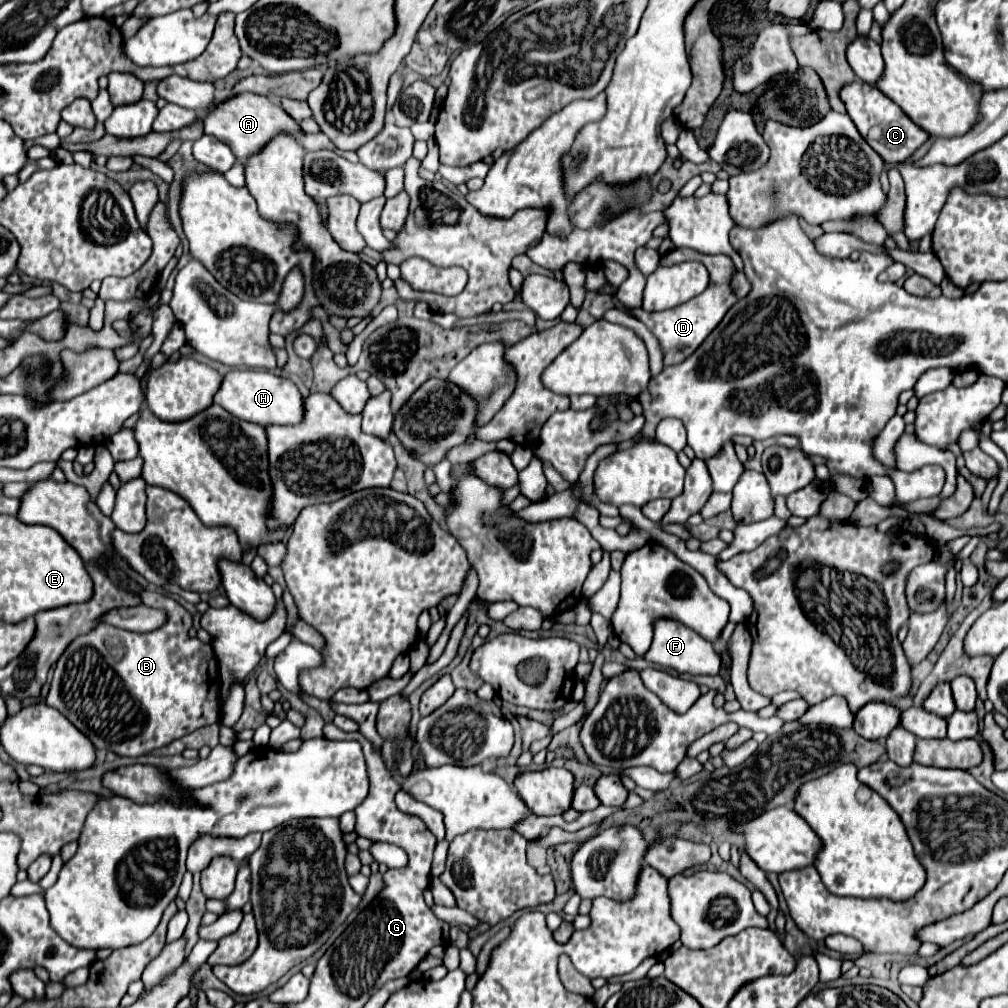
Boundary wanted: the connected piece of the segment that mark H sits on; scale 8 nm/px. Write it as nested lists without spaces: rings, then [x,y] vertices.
[[[230,371],[216,397],[214,403],[224,407],[234,417],[240,417],[250,423],[266,425],[298,425],[300,417],[304,417],[304,397],[300,395],[298,387],[284,377],[276,377],[270,371]]]

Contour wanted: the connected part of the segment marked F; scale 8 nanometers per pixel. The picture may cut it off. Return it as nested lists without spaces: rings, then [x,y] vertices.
[[[658,617],[654,625],[654,641],[648,653],[644,655],[650,663],[676,669],[678,673],[690,673],[690,675],[716,675],[720,671],[720,655],[712,643],[696,635],[686,625],[680,625],[680,621],[668,621],[668,617]]]

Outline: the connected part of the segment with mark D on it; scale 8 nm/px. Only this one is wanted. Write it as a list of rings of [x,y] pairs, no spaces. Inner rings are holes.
[[[672,249],[670,253],[662,255],[662,259],[660,259],[662,265],[674,265],[674,263],[682,263],[682,261],[704,263],[710,276],[708,289],[700,297],[694,297],[688,303],[682,303],[682,305],[666,309],[666,311],[654,311],[654,313],[644,311],[644,309],[632,311],[632,315],[636,319],[640,319],[660,341],[660,347],[664,353],[664,365],[678,365],[680,361],[688,359],[700,347],[700,343],[712,333],[712,329],[722,321],[726,311],[736,303],[736,295],[728,287],[730,275],[734,271],[734,263],[728,255],[704,255],[704,253],[696,253],[694,249]]]

